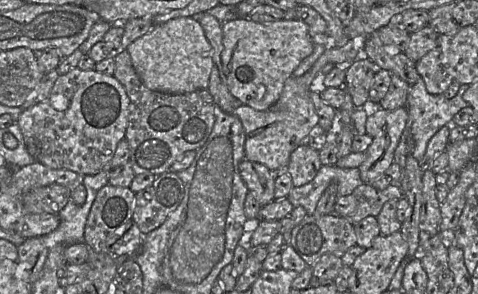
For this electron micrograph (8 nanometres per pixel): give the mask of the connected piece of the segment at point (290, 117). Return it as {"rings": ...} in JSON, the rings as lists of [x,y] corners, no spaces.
{"rings":[[[352,40],[342,47],[327,48],[306,73],[285,81],[280,98],[266,111],[257,111],[239,102],[233,114],[240,119],[245,130],[245,158],[265,165],[274,173],[286,171],[291,153],[298,146],[307,144],[309,135],[319,129],[318,115],[309,96],[311,83],[326,64],[353,63],[358,54]]]}

